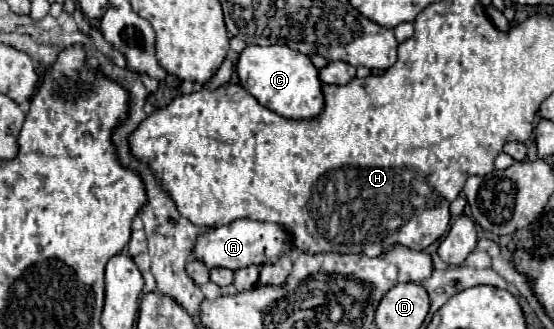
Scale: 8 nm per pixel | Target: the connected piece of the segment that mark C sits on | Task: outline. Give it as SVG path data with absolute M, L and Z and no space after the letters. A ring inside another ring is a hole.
M246 46L238 56L236 72L240 78L240 86L248 94L252 94L262 106L274 110L284 118L308 120L316 118L322 112L324 98L320 90L322 82L318 78L318 70L308 56L290 50L288 46Z

